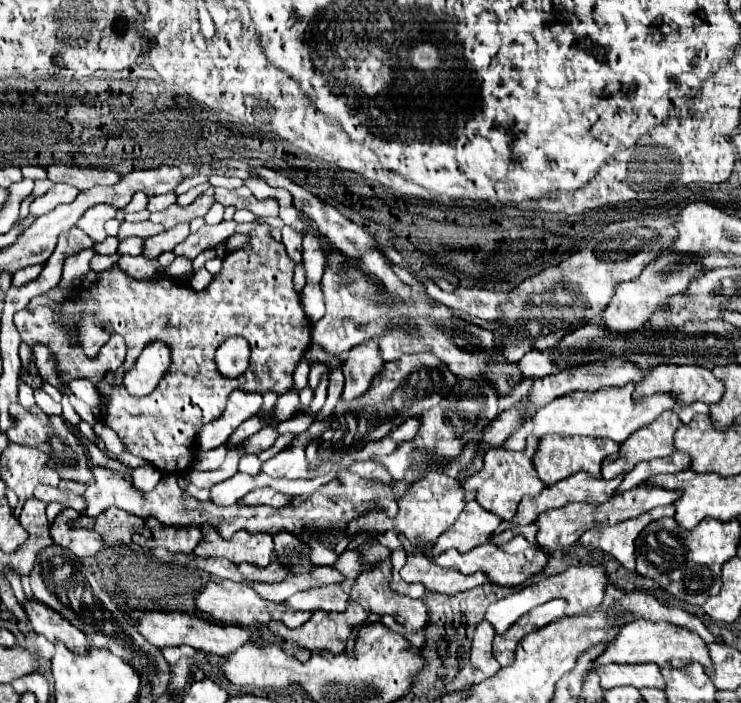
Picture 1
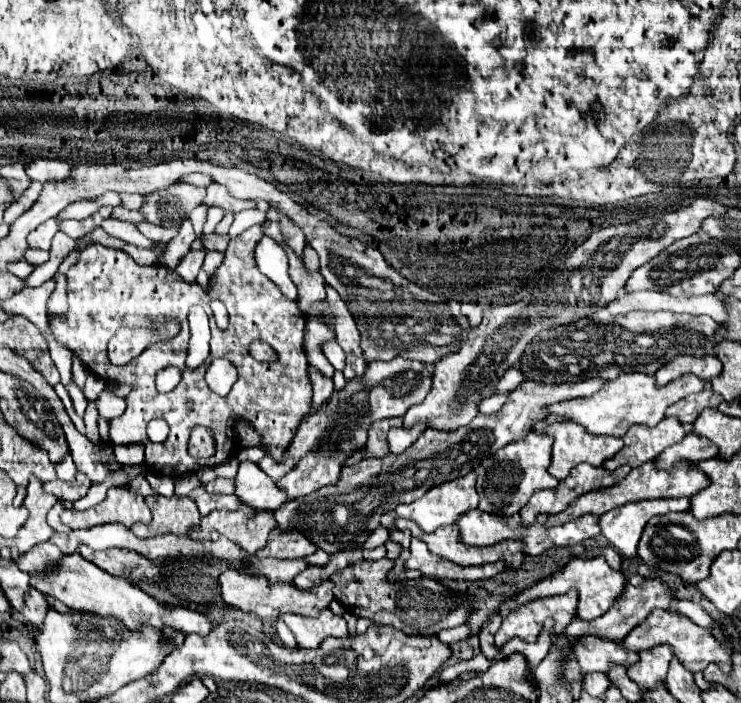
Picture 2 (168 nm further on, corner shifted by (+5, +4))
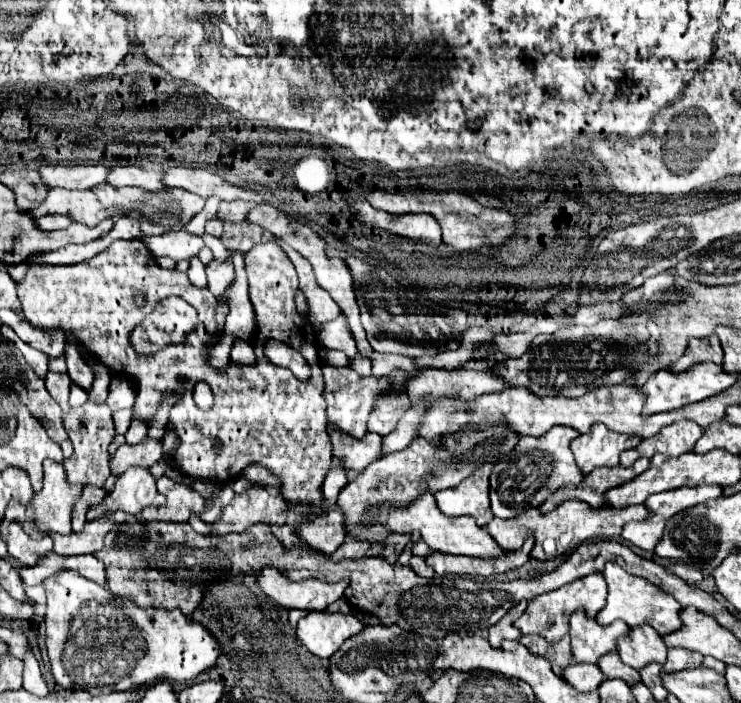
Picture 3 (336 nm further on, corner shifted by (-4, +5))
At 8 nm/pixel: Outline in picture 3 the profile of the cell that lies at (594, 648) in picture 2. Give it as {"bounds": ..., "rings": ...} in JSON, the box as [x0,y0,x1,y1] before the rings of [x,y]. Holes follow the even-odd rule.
{"bounds":[570,609,628,663],"rings":[[[578,609],[570,617],[572,657],[578,663],[598,663],[598,657],[616,649],[616,639],[628,631],[624,621],[612,625],[600,625],[594,617],[588,617],[584,609]]]}

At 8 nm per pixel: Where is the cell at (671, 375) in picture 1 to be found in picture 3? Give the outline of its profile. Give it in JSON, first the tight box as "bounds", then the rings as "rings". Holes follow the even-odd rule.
{"bounds":[670,335,722,373],"rings":[[[708,335],[702,339],[690,339],[686,353],[678,361],[674,361],[670,369],[674,373],[680,373],[682,369],[688,369],[690,365],[702,363],[702,361],[714,361],[718,365],[722,363],[722,347],[716,335]]]}

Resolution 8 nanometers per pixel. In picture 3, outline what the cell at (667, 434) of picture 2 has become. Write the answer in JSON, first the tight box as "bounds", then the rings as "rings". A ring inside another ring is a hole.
{"bounds":[620,421,702,467],"rings":[[[676,421],[664,429],[660,429],[660,433],[656,433],[654,437],[644,439],[636,449],[624,451],[620,457],[620,463],[630,467],[638,457],[652,457],[654,453],[664,453],[670,457],[676,455],[684,455],[684,453],[692,453],[696,441],[702,437],[702,427],[694,421]]]}

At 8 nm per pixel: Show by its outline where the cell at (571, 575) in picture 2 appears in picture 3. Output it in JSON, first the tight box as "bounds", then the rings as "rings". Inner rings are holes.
{"bounds":[596,563,682,637],"rings":[[[606,563],[604,569],[604,577],[608,583],[608,603],[606,607],[596,615],[598,623],[602,625],[610,625],[616,619],[622,619],[626,625],[634,627],[634,625],[642,625],[648,623],[652,625],[662,637],[670,635],[678,629],[682,629],[682,619],[680,619],[680,603],[674,601],[674,597],[666,591],[662,591],[660,587],[656,587],[654,583],[642,579],[642,577],[634,577],[630,573],[626,573],[624,569],[620,569],[614,563]]]}

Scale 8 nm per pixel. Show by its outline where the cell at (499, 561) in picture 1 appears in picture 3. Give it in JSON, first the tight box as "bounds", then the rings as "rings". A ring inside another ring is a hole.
{"bounds":[384,491,504,557],"rings":[[[426,491],[424,495],[410,501],[410,505],[406,505],[406,507],[390,507],[384,527],[388,527],[388,531],[398,531],[398,533],[420,531],[422,539],[428,543],[428,547],[434,551],[440,551],[440,553],[468,555],[468,557],[500,557],[504,553],[492,541],[488,531],[478,527],[472,517],[448,517],[448,515],[444,515],[438,509],[436,499],[430,491]]]}

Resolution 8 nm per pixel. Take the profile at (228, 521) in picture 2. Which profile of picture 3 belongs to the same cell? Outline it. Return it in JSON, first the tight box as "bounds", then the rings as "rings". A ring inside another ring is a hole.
{"bounds":[212,487,288,533],"rings":[[[252,487],[246,493],[236,493],[230,505],[222,507],[220,517],[212,523],[212,533],[242,533],[256,523],[284,525],[286,513],[288,505],[280,493],[264,487]]]}

